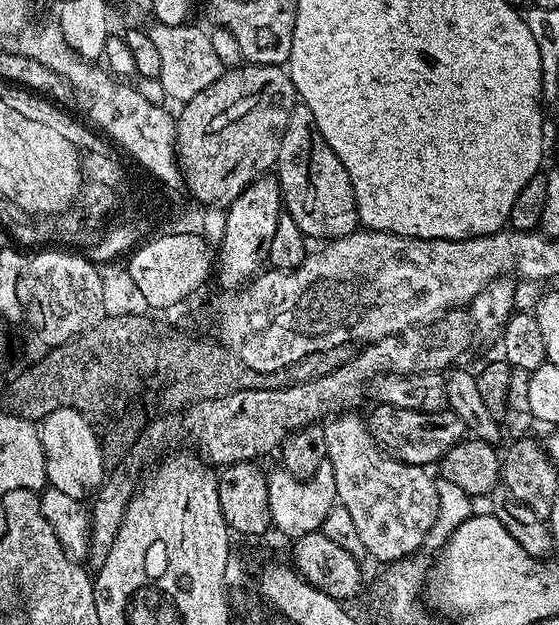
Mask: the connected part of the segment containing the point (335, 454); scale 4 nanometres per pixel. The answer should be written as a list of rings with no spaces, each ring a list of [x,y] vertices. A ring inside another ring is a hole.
[[[338,414],[327,419],[324,424],[324,442],[326,458],[332,462],[332,474],[336,474],[337,503],[348,510],[352,523],[360,533],[360,542],[364,542],[367,553],[389,558],[407,557],[417,553],[425,542],[426,535],[438,522],[440,493],[435,477],[430,477],[425,467],[417,464],[405,464],[394,456],[388,456],[382,447],[372,438],[367,421],[358,414]]]

